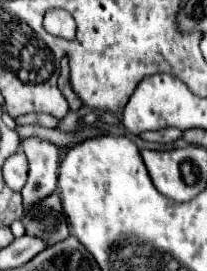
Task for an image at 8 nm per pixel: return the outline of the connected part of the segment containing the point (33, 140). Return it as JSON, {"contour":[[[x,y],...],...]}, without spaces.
{"contour":[[[37,136],[23,138],[21,146],[29,160],[29,176],[23,186],[23,204],[33,206],[37,200],[43,200],[47,194],[57,188],[57,166],[59,166],[59,148]]]}

